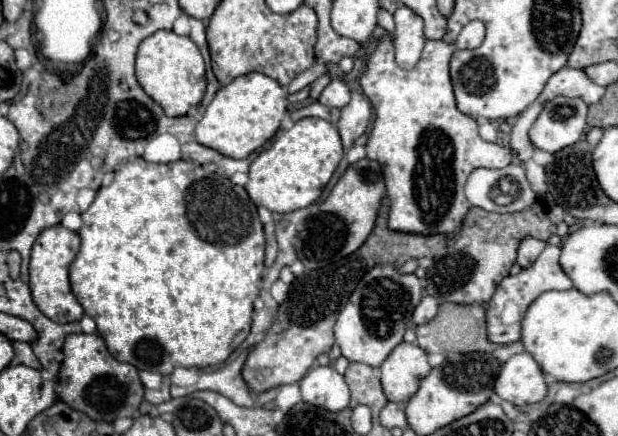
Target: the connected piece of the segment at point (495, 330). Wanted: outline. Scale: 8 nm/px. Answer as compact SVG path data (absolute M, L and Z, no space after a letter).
M547 244L545 250L541 252L541 256L529 268L523 268L519 274L507 276L501 280L501 284L497 286L497 292L491 298L493 306L489 306L489 310L487 310L487 334L489 334L491 342L497 342L497 344L519 342L521 340L521 322L523 322L523 316L525 316L525 310L529 308L529 304L541 292L573 288L571 278L563 272L563 268L559 264L559 254L561 254L559 246Z

